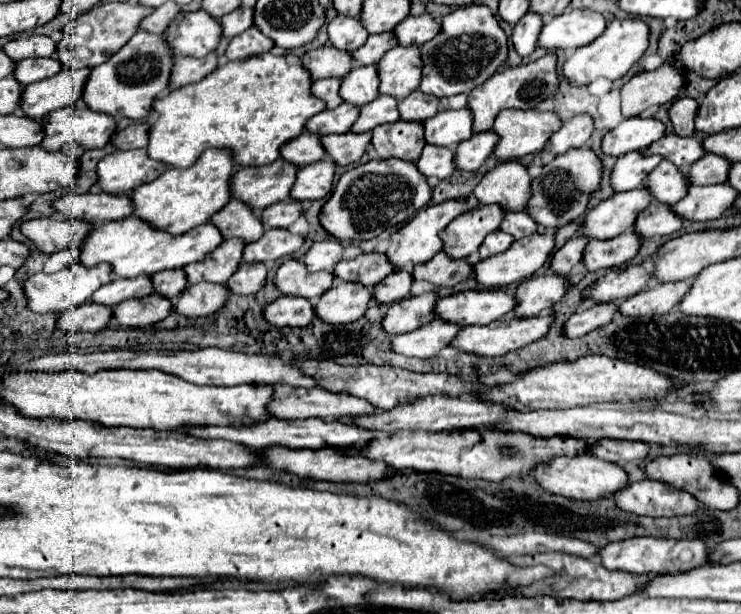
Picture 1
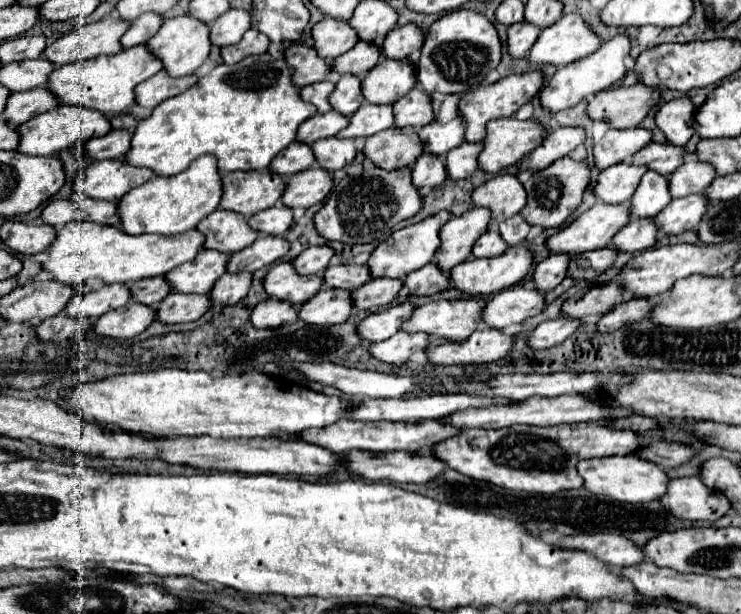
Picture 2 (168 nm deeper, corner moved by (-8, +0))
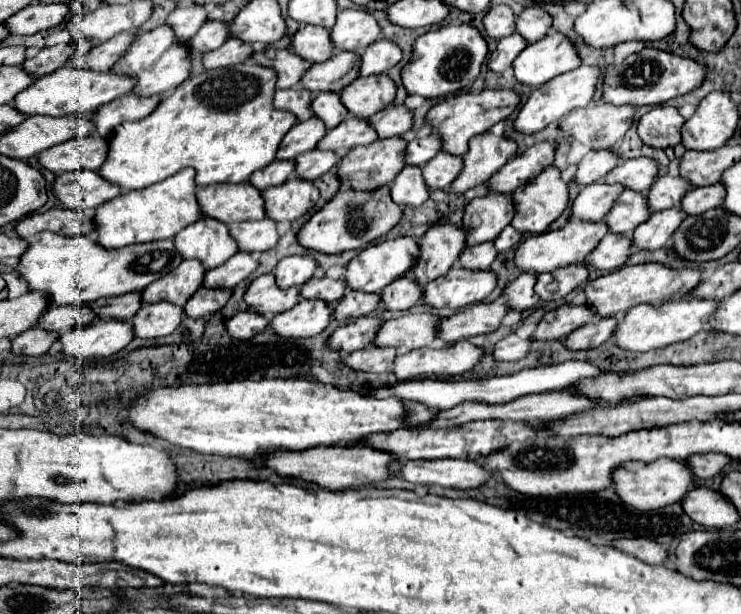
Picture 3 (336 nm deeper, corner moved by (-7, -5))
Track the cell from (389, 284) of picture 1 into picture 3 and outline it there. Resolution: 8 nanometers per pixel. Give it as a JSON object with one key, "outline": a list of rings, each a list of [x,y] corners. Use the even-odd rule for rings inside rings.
{"outline":[[[348,290],[342,300],[334,308],[334,318],[338,322],[348,322],[352,318],[360,318],[376,310],[380,304],[378,294],[368,294],[368,292],[358,292],[358,290]]]}

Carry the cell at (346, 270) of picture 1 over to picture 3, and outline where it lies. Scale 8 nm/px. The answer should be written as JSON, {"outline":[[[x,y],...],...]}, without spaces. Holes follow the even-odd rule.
{"outline":[[[310,278],[308,282],[302,284],[302,298],[306,300],[324,300],[330,306],[338,304],[338,300],[346,292],[346,282],[344,280],[332,280],[332,278]]]}

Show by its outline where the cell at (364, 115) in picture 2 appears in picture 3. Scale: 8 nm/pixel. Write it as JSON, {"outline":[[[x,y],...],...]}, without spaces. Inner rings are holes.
{"outline":[[[348,116],[342,120],[336,128],[328,130],[324,138],[316,144],[318,150],[338,150],[338,148],[356,148],[356,146],[368,146],[376,140],[376,132],[370,128],[368,120]]]}

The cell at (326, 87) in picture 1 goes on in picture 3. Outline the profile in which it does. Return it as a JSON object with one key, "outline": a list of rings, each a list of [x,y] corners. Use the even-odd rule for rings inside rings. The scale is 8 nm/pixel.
{"outline":[[[294,86],[288,90],[276,90],[274,92],[274,108],[294,114],[298,122],[310,120],[312,118],[310,98],[312,98],[312,94],[308,90],[302,90],[302,86]]]}

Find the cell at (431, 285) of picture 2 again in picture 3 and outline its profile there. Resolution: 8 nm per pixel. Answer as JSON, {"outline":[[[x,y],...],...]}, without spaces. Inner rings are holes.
{"outline":[[[406,274],[380,292],[380,300],[390,312],[404,312],[422,300],[422,288],[412,274]]]}

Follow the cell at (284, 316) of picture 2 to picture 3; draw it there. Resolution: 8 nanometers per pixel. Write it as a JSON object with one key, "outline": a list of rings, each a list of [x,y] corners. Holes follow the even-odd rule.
{"outline":[[[252,310],[238,312],[230,320],[226,320],[226,330],[236,340],[250,340],[254,334],[262,332],[266,326],[268,326],[268,320]]]}

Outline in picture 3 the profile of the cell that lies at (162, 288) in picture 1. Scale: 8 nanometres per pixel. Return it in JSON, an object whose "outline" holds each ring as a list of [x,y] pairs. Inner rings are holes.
{"outline":[[[122,294],[122,296],[114,296],[114,298],[102,298],[98,302],[92,302],[90,306],[96,312],[96,316],[100,316],[100,318],[108,316],[112,320],[128,322],[142,306],[142,300],[140,300],[140,294]]]}

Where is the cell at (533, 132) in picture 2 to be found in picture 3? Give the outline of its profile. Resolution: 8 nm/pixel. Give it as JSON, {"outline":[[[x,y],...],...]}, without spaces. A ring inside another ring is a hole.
{"outline":[[[490,132],[478,134],[470,140],[468,154],[464,156],[464,168],[450,184],[450,192],[464,194],[466,190],[484,184],[494,172],[498,172],[516,154],[516,142]]]}

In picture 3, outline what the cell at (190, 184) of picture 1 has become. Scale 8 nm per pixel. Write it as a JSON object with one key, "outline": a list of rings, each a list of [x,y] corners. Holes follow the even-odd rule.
{"outline":[[[186,168],[154,186],[148,186],[146,190],[134,190],[120,194],[120,198],[112,198],[110,202],[96,208],[92,220],[96,224],[98,244],[112,250],[128,244],[174,238],[182,228],[196,222],[198,218],[200,210],[194,198],[194,168]]]}

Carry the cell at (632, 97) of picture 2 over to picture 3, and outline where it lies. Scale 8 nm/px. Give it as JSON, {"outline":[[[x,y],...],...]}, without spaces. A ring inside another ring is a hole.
{"outline":[[[600,104],[594,108],[572,110],[566,118],[562,118],[558,128],[592,150],[604,150],[628,132],[634,112],[636,110],[632,106]]]}

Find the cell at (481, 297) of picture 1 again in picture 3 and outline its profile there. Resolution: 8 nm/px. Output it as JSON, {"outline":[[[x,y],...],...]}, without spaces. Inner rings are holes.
{"outline":[[[406,314],[394,320],[386,320],[374,336],[374,346],[392,346],[402,352],[434,346],[438,318],[432,314]]]}

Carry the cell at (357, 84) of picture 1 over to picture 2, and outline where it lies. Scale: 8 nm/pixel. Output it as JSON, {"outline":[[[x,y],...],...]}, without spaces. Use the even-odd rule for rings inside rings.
{"outline":[[[349,73],[341,75],[329,101],[335,111],[351,117],[351,113],[355,113],[365,103],[365,97],[361,93],[361,77],[351,77]]]}

